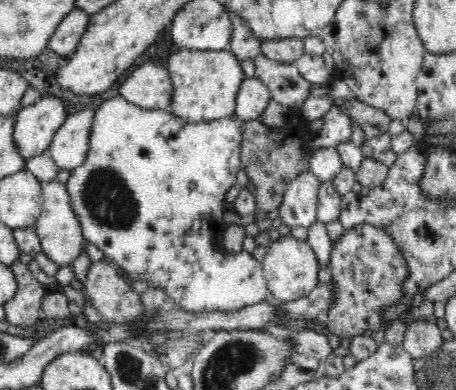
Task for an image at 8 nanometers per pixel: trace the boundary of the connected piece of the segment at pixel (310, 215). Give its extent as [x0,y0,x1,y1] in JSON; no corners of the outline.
[278,171,322,227]

